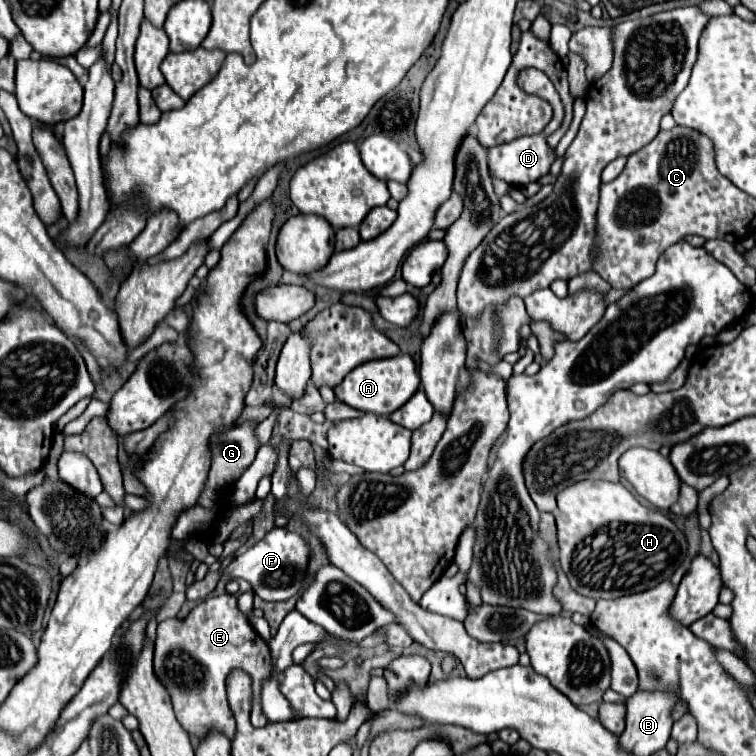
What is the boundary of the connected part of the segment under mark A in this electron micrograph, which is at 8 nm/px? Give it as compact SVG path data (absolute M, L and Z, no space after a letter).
M399 354L393 358L383 358L383 360L371 360L361 364L359 368L351 370L347 378L343 378L341 384L337 384L335 396L343 404L361 410L361 412L371 412L379 416L389 416L391 412L399 410L419 388L419 374L415 368L415 362L409 354Z

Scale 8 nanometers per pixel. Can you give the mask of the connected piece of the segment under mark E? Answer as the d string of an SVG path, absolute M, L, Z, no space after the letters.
M209 596L199 602L185 618L171 618L157 626L155 674L171 694L173 710L181 726L201 738L211 730L221 730L227 738L235 734L235 718L227 700L225 680L231 670L243 670L253 680L253 726L265 726L259 696L261 682L271 672L269 646L251 628L249 620L237 608L237 596Z

